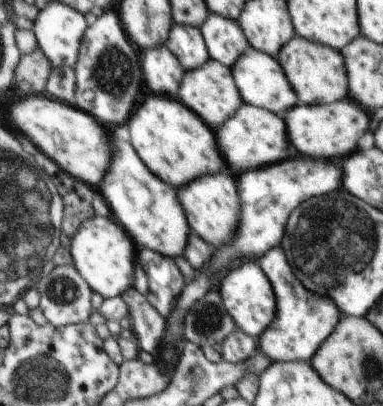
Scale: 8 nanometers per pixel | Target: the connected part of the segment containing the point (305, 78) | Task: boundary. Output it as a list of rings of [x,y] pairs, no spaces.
[[[296,34],[279,50],[276,59],[297,94],[299,105],[324,105],[348,98],[349,80],[340,51]]]

